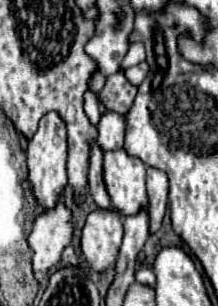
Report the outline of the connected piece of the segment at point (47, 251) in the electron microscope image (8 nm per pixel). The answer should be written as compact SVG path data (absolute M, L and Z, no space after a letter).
M63 202L53 210L37 216L29 234L29 246L33 248L33 272L49 272L59 266L61 252L71 244L71 212Z

